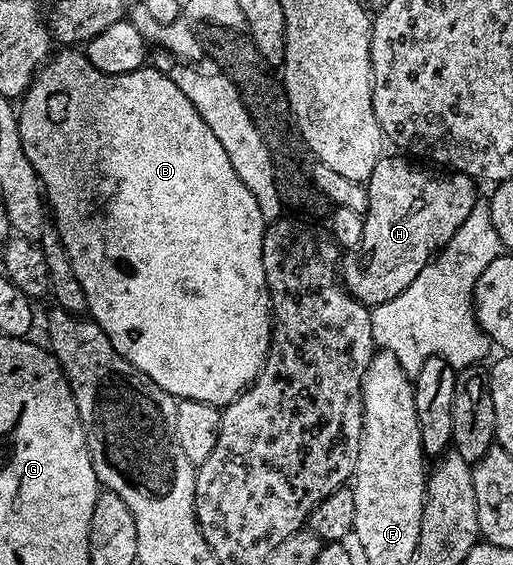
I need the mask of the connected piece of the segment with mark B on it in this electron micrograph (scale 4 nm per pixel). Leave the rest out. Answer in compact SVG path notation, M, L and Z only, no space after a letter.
M73 47L64 51L66 53L54 52L37 70L32 85L20 98L17 123L23 152L43 186L52 224L63 241L75 279L79 279L83 295L87 295L88 316L97 322L127 363L134 365L174 399L199 399L218 407L230 405L256 379L269 350L271 310L263 275L263 239L267 223L263 215L259 215L259 203L255 203L251 191L243 187L243 179L235 175L227 151L223 151L219 139L215 139L211 127L203 123L187 95L175 87L168 72L142 67L123 75L107 75L98 71L85 58L84 52Z

